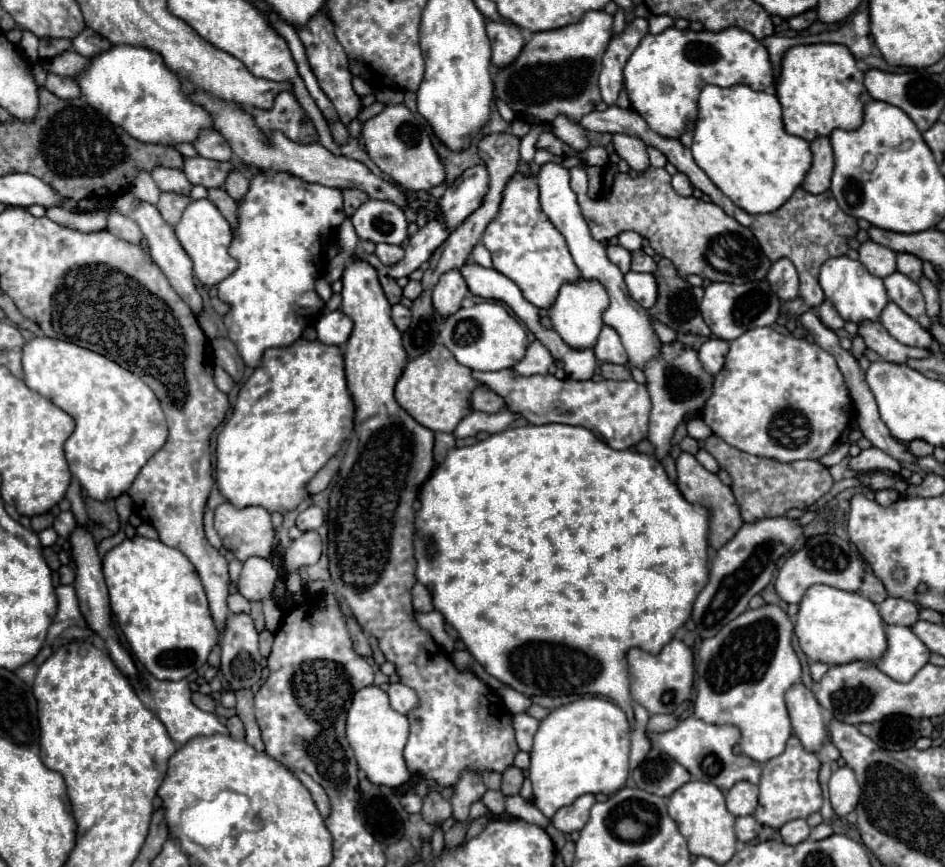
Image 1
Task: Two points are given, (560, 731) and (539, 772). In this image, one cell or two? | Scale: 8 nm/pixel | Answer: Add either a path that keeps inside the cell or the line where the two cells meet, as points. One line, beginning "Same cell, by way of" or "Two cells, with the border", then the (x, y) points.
Same cell, by way of (548, 745)

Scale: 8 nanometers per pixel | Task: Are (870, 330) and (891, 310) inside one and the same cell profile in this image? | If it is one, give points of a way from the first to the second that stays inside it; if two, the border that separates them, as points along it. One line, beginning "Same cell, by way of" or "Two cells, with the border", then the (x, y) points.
Two cells, with the border (879, 320), (883, 328), (886, 328), (886, 331), (896, 341), (908, 345), (908, 347), (930, 350)

